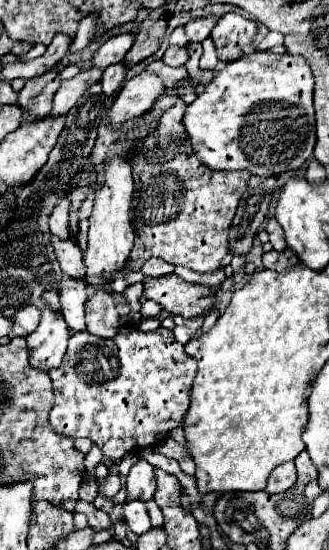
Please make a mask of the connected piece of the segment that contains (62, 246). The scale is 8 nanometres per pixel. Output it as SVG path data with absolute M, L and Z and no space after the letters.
M52 236L52 246L56 252L56 258L62 266L62 272L66 272L68 276L72 276L78 282L86 282L86 264L82 258L82 250L78 248L76 242L68 240L60 240L56 236Z

